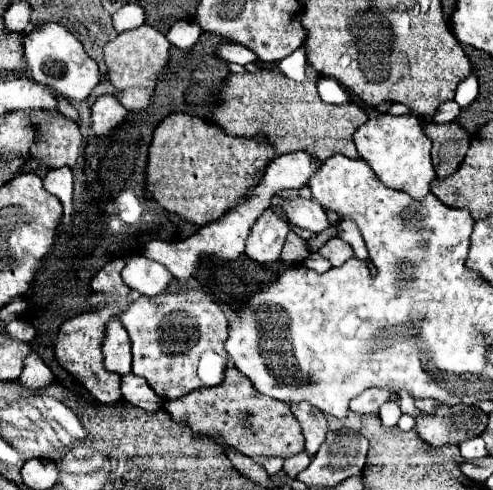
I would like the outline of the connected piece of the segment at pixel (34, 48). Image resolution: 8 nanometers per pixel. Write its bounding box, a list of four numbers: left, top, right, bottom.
[23,21,101,101]

